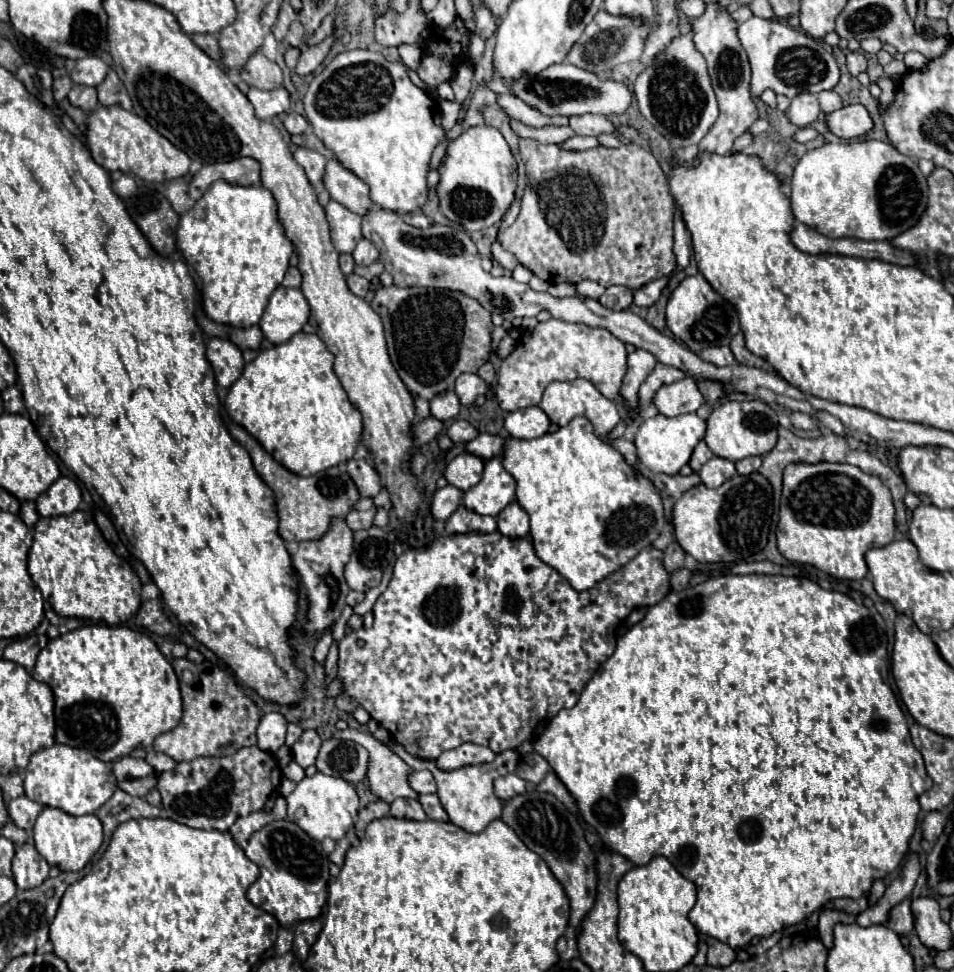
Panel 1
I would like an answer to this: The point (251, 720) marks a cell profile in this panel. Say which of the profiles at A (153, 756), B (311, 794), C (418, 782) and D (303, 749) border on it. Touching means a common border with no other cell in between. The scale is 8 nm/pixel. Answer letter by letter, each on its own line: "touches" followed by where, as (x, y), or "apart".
A: touches (164, 754)
B: apart
C: apart
D: apart

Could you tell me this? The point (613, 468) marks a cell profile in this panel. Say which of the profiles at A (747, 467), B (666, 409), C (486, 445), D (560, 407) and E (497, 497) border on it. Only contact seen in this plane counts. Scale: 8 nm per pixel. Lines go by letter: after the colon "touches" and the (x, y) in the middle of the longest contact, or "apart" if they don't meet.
A: apart
B: apart
C: touches (501, 446)
D: touches (590, 422)
E: touches (511, 475)

